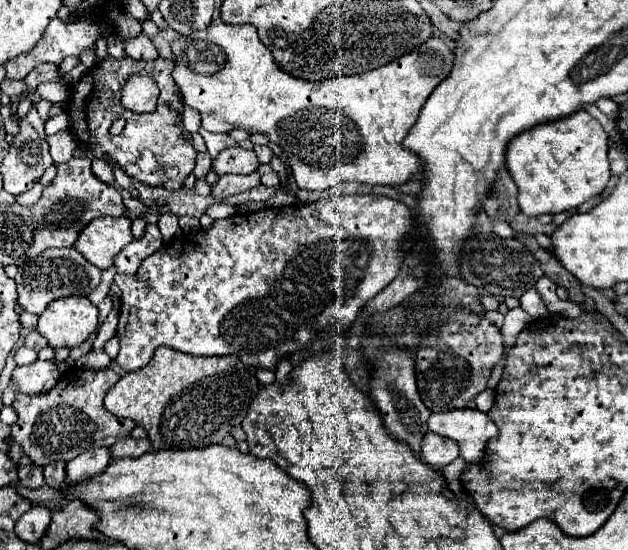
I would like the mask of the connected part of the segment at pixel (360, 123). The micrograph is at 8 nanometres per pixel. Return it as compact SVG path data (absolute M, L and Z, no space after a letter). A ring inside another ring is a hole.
M212 21L202 31L180 35L170 45L174 53L172 77L180 89L180 99L186 107L200 111L202 127L212 133L230 133L232 129L246 129L248 133L264 133L280 147L282 155L292 167L292 175L302 189L324 191L340 181L360 181L368 185L402 185L420 171L422 159L406 151L402 141L416 123L418 113L430 93L450 75L454 53L444 37L430 37L422 47L410 51L406 57L366 71L362 75L326 79L310 83L284 73L268 47L262 45L252 25L230 25Z

